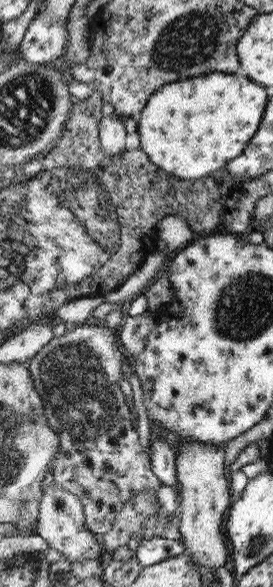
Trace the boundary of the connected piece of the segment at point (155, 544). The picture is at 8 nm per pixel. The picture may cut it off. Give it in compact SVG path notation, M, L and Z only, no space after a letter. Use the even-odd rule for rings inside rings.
M157 536L135 544L135 548L137 559L143 568L159 564L177 555L187 554L181 541L163 537L157 538Z

